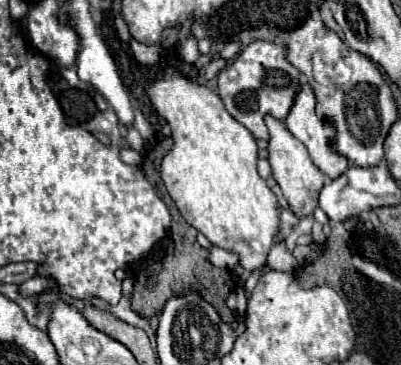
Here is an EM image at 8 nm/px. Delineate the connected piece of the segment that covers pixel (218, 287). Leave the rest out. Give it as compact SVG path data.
M165 138L163 142L159 142L153 150L149 150L143 158L143 172L147 176L147 180L157 186L157 192L161 194L161 198L165 200L169 212L171 212L171 228L169 228L169 238L173 242L173 250L167 252L167 256L163 258L163 268L143 268L137 272L137 282L135 282L135 290L133 290L133 298L131 298L131 306L135 312L143 314L143 316L151 316L151 314L157 314L161 310L161 306L171 298L171 296L177 296L177 294L185 294L187 288L199 288L205 298L209 298L209 302L213 302L215 310L219 312L221 320L231 324L233 322L233 312L229 310L227 306L227 298L229 294L235 290L235 274L231 270L221 270L221 268L215 268L211 262L209 262L209 254L207 250L203 250L197 240L195 240L195 234L197 230L193 226L189 226L185 220L179 220L181 214L179 210L175 208L175 204L171 202L161 178L159 178L159 164L161 164L161 158L165 156L165 152L171 148L171 138Z

